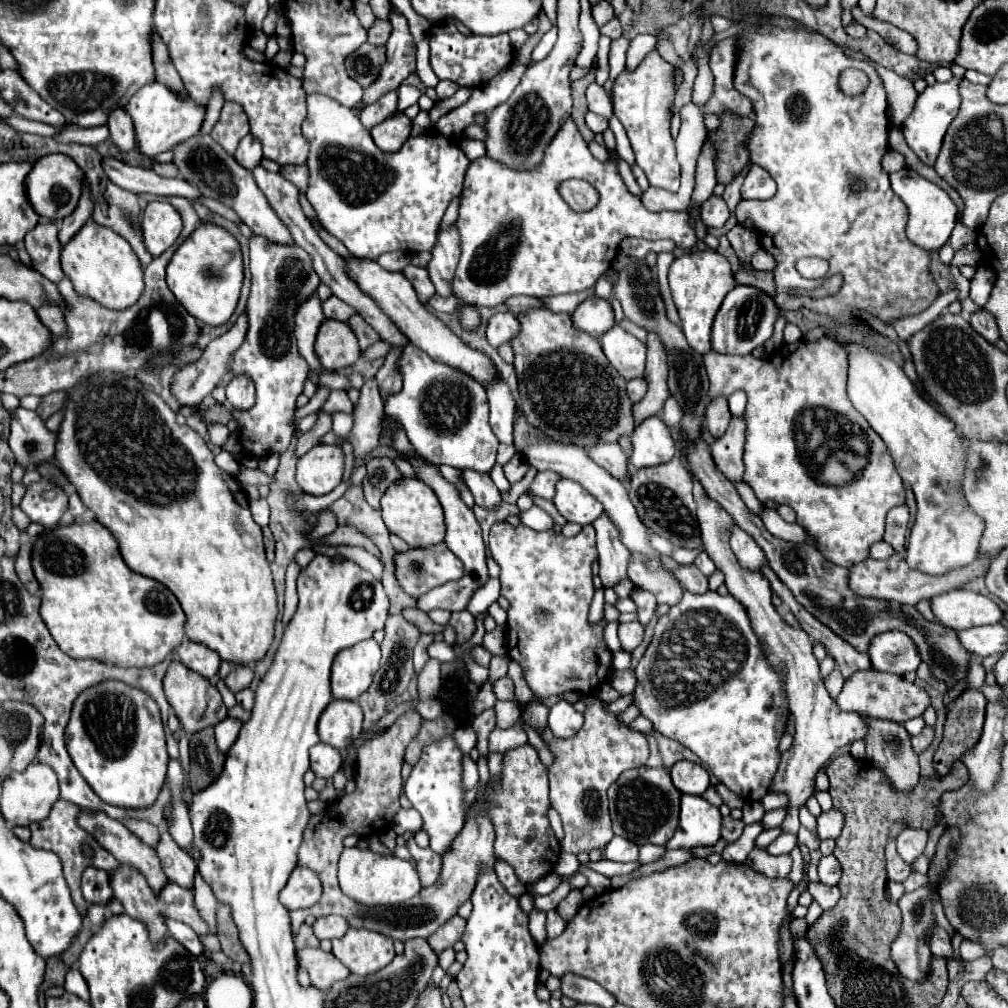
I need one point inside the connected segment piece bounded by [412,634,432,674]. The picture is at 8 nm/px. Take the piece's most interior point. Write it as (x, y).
(419, 657)

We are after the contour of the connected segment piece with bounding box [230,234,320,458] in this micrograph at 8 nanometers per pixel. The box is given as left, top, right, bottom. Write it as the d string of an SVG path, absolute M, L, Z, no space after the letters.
M250 236L250 272L252 290L246 304L248 332L242 346L232 354L232 374L246 374L256 384L256 404L250 410L232 410L240 422L240 442L254 456L284 452L294 428L290 426L296 398L302 394L308 376L306 360L298 354L294 342L294 314L298 306L316 294L320 284L312 268L312 258L298 244L278 244L264 236Z

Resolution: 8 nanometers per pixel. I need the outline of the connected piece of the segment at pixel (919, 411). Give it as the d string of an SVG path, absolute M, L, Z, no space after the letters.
M840 342L840 348L848 354L848 398L888 444L896 470L916 494L918 514L906 548L908 566L922 574L942 576L970 564L978 554L984 526L964 496L958 494L964 474L964 454L968 450L966 438L956 432L956 424L950 418L936 412L918 396L910 378L892 358L854 342Z

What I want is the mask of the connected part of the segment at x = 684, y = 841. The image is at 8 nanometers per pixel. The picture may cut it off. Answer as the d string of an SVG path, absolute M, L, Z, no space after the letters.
M682 794L680 824L674 836L668 840L666 850L694 848L694 846L714 846L720 840L722 814L702 796Z

